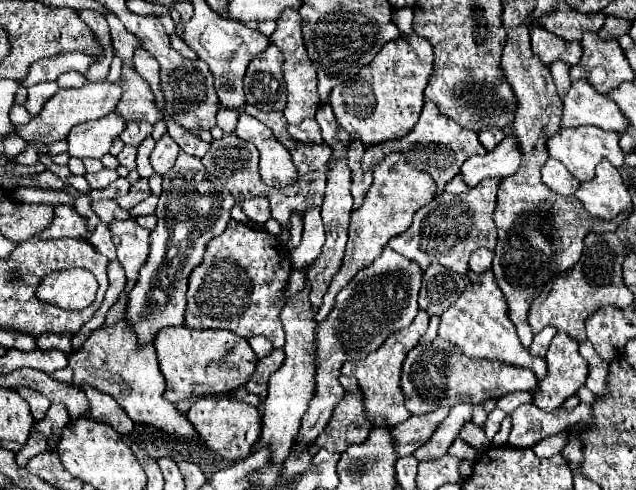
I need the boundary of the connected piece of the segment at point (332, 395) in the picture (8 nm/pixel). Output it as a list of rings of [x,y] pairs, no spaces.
[[[389,245],[383,253],[365,269],[361,269],[335,297],[335,307],[323,323],[317,327],[317,375],[315,395],[309,401],[309,409],[301,421],[299,435],[295,439],[297,449],[315,441],[329,423],[335,405],[345,395],[339,383],[341,367],[347,359],[365,359],[369,351],[375,351],[393,331],[409,327],[417,315],[417,293],[421,289],[423,271],[411,259],[397,255]]]

